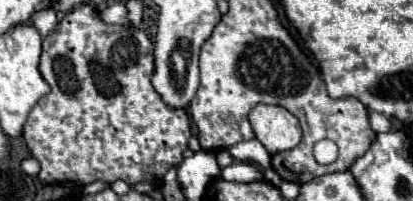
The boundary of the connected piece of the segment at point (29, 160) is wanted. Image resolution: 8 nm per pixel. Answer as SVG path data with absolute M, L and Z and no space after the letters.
M27 153L27 157L21 161L21 169L23 169L27 175L35 177L35 175L41 171L41 163L39 163L31 153Z

